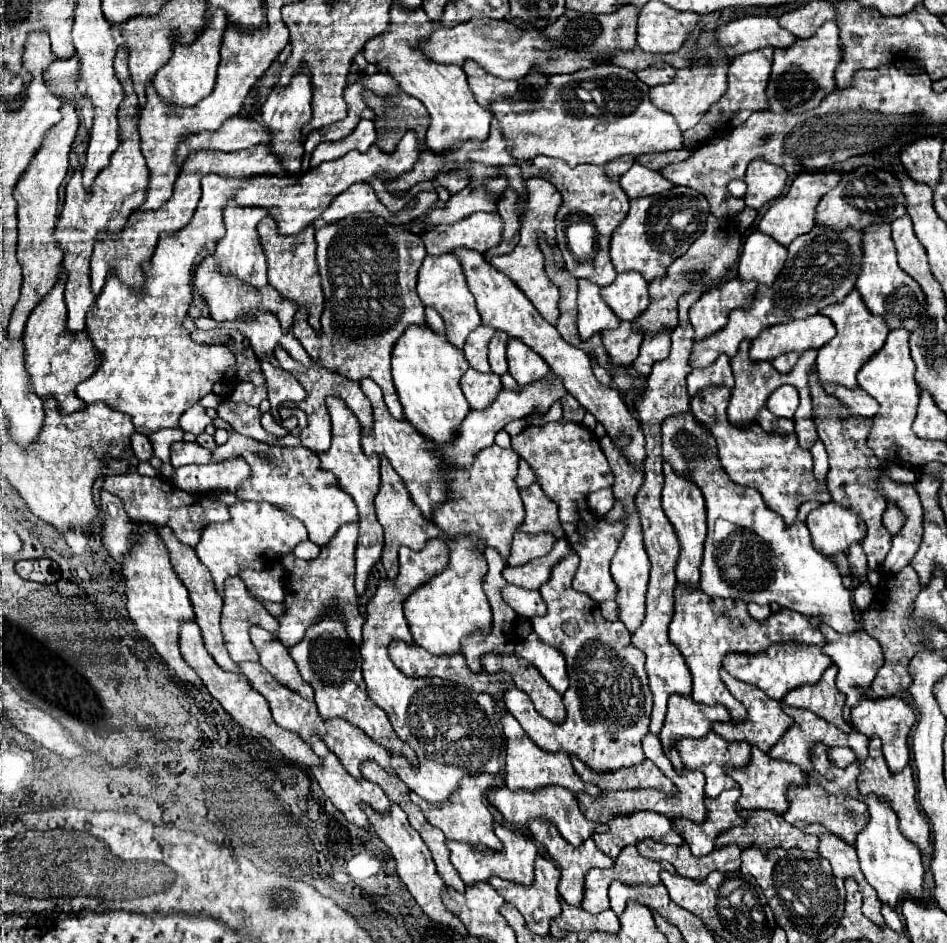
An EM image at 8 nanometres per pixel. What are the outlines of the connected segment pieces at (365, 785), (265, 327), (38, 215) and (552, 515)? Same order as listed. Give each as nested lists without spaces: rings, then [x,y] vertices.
[[[313,737],[313,751],[315,751],[317,757],[321,759],[321,767],[319,767],[319,769],[313,769],[315,779],[317,779],[319,787],[321,787],[321,791],[325,793],[325,797],[345,815],[345,819],[347,819],[349,823],[353,823],[353,825],[357,825],[357,827],[361,827],[361,829],[367,829],[367,831],[371,829],[371,825],[369,825],[369,821],[367,821],[367,817],[365,817],[365,813],[363,813],[363,809],[361,809],[361,803],[373,807],[373,809],[375,809],[377,813],[381,813],[381,815],[387,815],[387,813],[391,811],[391,801],[389,801],[387,795],[383,793],[383,789],[377,787],[375,783],[369,783],[367,779],[355,781],[353,777],[349,777],[349,773],[347,773],[347,771],[343,769],[343,765],[339,763],[339,759],[337,759],[321,741],[317,741],[317,737]]]
[[[255,313],[253,321],[245,321],[245,323],[243,321],[216,322],[211,317],[197,317],[195,325],[203,330],[221,327],[243,333],[249,339],[249,343],[259,359],[273,359],[275,347],[279,345],[279,339],[281,339],[279,337],[281,325],[273,317],[273,313]]]
[[[65,103],[61,107],[63,119],[53,125],[49,131],[49,137],[45,137],[45,145],[41,145],[41,153],[33,159],[33,165],[29,171],[25,171],[25,177],[21,177],[21,183],[17,183],[15,199],[17,199],[17,219],[19,219],[19,243],[17,243],[17,259],[23,267],[23,285],[21,285],[21,297],[13,309],[11,325],[9,325],[9,339],[19,341],[25,331],[25,323],[33,309],[49,295],[49,291],[55,287],[61,271],[61,249],[57,249],[57,243],[53,241],[53,229],[57,221],[57,203],[59,203],[59,185],[63,183],[67,169],[69,169],[69,151],[71,143],[77,135],[79,117],[75,113],[75,105]]]
[[[537,483],[529,485],[521,491],[521,499],[525,505],[525,521],[521,523],[519,531],[525,533],[541,533],[547,531],[555,539],[565,537],[561,521],[559,521],[559,507],[551,501]]]

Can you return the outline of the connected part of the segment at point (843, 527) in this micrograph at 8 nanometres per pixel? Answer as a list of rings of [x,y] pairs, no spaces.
[[[829,501],[807,515],[813,547],[827,559],[845,553],[853,543],[865,539],[865,523],[849,509]]]

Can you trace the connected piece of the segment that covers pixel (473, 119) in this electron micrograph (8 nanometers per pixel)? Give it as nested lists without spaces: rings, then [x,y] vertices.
[[[393,5],[389,31],[373,37],[369,45],[365,45],[363,55],[377,69],[385,67],[399,81],[407,95],[419,99],[425,105],[431,119],[425,141],[435,155],[447,157],[453,149],[467,141],[483,143],[489,137],[493,113],[477,105],[473,91],[467,85],[467,77],[459,65],[435,63],[429,57],[417,53],[417,37],[429,37],[433,27],[433,21],[425,17],[423,9],[417,9],[417,13],[401,13],[397,5]]]

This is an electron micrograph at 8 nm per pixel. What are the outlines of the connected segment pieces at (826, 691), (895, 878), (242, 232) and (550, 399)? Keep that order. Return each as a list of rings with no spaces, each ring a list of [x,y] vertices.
[[[831,665],[817,685],[803,685],[801,689],[793,689],[793,693],[783,697],[783,703],[789,707],[809,709],[841,731],[853,731],[853,727],[843,719],[845,695],[841,697],[841,691],[835,685],[835,675],[837,667]]]
[[[861,797],[865,801],[869,811],[869,825],[857,835],[855,849],[859,855],[861,871],[867,879],[867,883],[877,891],[877,897],[883,905],[889,905],[895,909],[905,899],[923,899],[923,865],[921,865],[921,853],[919,849],[907,841],[899,827],[897,827],[897,815],[881,801],[879,797]]]
[[[229,203],[225,207],[225,237],[217,243],[215,249],[215,261],[219,265],[219,271],[223,275],[231,275],[255,289],[263,289],[267,285],[265,277],[265,255],[261,253],[261,243],[257,241],[257,223],[265,217],[265,209],[261,207],[239,207],[237,203]]]
[[[553,377],[553,381],[545,381],[545,385],[531,385],[529,389],[521,389],[521,393],[501,389],[501,397],[497,397],[497,401],[493,405],[489,405],[489,409],[485,409],[485,413],[471,411],[469,417],[461,423],[457,437],[449,445],[441,445],[441,449],[437,449],[437,445],[433,445],[433,441],[425,441],[423,437],[419,437],[419,433],[407,421],[397,421],[387,411],[381,389],[373,381],[363,379],[361,389],[373,405],[373,419],[375,419],[373,429],[369,433],[363,433],[363,451],[369,457],[379,455],[379,457],[389,459],[393,469],[401,475],[401,479],[411,495],[411,501],[421,509],[421,513],[427,521],[433,521],[431,517],[433,517],[435,507],[439,507],[451,499],[451,487],[445,477],[449,471],[453,471],[455,467],[469,467],[475,461],[475,455],[479,451],[493,445],[495,433],[501,431],[509,421],[527,417],[535,407],[541,413],[547,413],[551,403],[555,403],[559,397],[565,395],[565,387],[561,387],[561,381],[557,381],[557,377]]]

